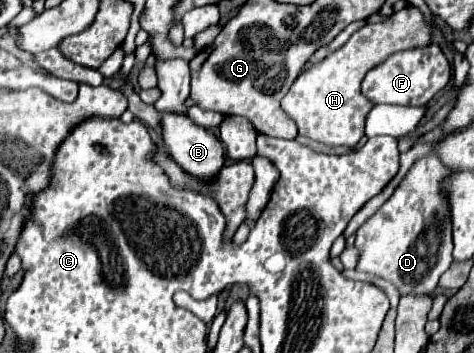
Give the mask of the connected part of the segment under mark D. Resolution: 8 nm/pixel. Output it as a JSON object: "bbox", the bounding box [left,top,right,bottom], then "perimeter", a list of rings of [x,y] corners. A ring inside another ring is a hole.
{"bbox":[354,154,452,296],"perimeter":[[[432,154],[428,158],[416,160],[416,164],[410,168],[406,178],[400,182],[400,186],[394,190],[390,200],[370,218],[358,232],[354,246],[358,248],[358,264],[356,270],[368,272],[380,278],[386,278],[392,282],[400,296],[404,294],[434,294],[440,276],[450,268],[452,264],[452,226],[450,226],[450,212],[448,204],[442,196],[442,178],[448,176],[450,170],[440,164],[440,160]]]}

